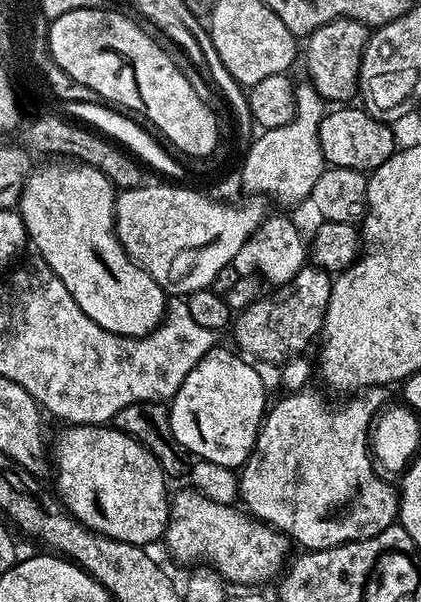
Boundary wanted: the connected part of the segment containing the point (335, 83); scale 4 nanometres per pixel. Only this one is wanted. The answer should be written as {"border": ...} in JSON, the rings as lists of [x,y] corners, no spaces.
{"border":[[[339,17],[317,28],[305,37],[307,50],[302,50],[301,61],[307,64],[306,80],[323,96],[327,103],[347,103],[356,96],[359,88],[359,67],[367,46],[369,29],[348,17]]]}

